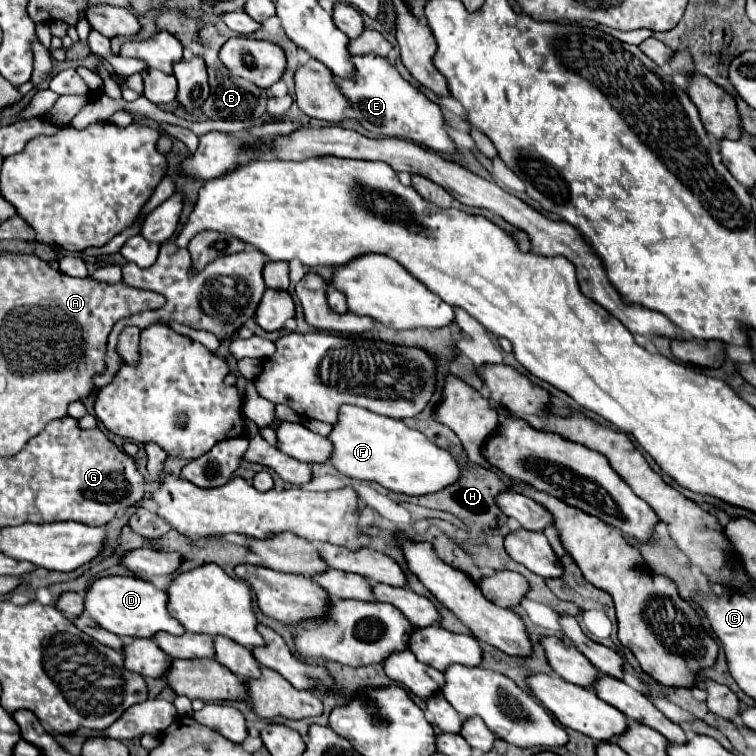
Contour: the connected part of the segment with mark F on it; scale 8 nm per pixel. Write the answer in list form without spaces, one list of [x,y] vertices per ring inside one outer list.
[[[342,405],[328,439],[334,447],[330,465],[336,471],[352,479],[374,481],[394,493],[434,493],[458,479],[458,465],[446,449],[436,447],[420,431],[406,427],[402,421],[388,419],[362,407]]]

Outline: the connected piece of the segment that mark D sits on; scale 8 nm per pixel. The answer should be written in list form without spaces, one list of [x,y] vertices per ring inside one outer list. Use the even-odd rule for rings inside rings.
[[[110,575],[96,579],[84,597],[84,611],[106,631],[120,637],[152,637],[156,631],[182,635],[182,625],[166,609],[166,591],[132,575]]]

